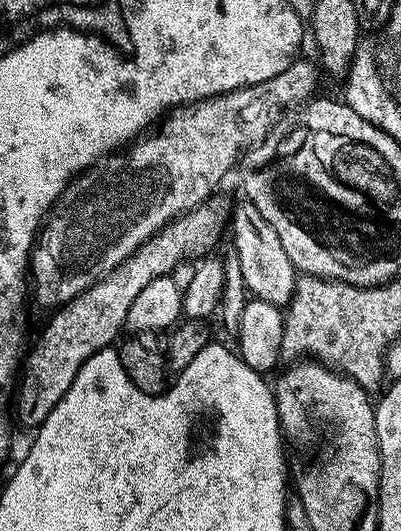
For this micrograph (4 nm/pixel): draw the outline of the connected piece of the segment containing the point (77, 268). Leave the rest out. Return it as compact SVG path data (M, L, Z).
M315 60L292 61L290 67L286 67L286 71L278 71L274 79L266 79L262 83L247 85L229 93L219 93L217 97L208 97L194 105L169 112L159 122L158 128L152 131L157 133L149 132L133 140L123 151L113 152L92 168L84 170L80 176L73 177L64 189L64 194L49 209L46 220L40 226L36 244L32 246L31 296L33 293L37 303L45 305L48 311L55 311L67 301L82 295L82 291L86 291L91 285L97 285L99 281L109 277L168 222L175 221L181 213L196 209L213 196L217 192L216 184L231 169L233 172L245 151L261 144L273 125L289 111L313 100L320 77L322 78L322 73Z

